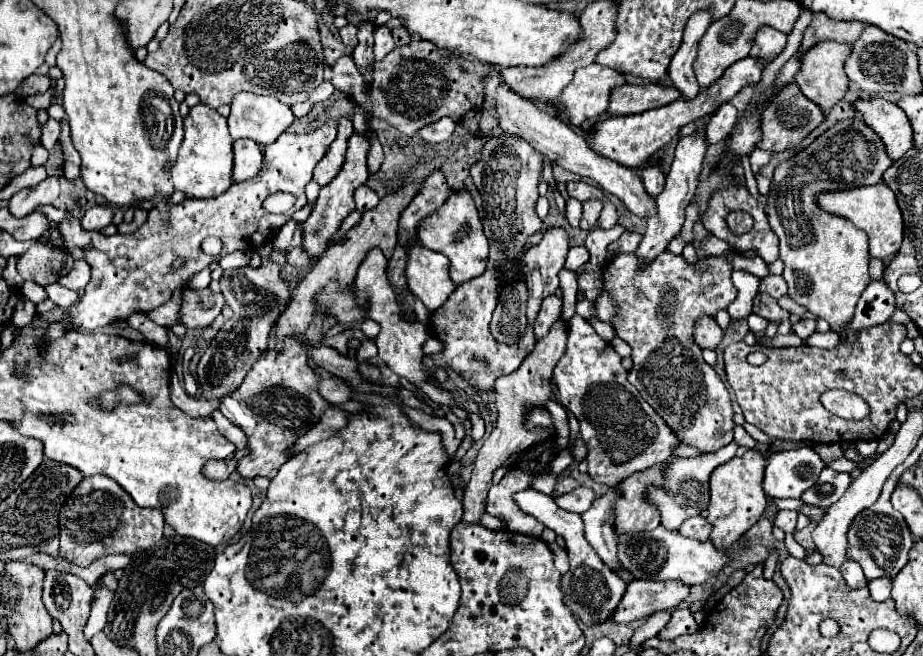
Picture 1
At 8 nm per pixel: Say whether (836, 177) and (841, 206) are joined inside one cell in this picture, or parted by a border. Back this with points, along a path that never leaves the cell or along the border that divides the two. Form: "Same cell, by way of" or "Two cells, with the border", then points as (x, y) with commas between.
Two cells, with the border (867, 237), (866, 232), (856, 228), (850, 221), (822, 210), (818, 204), (818, 198), (827, 191), (839, 192), (878, 184)

